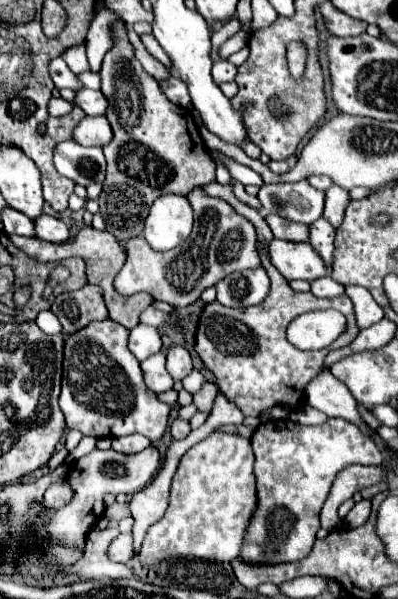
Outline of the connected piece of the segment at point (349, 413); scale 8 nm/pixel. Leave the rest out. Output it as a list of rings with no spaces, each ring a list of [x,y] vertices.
[[[323,369],[321,375],[311,379],[311,383],[305,387],[305,403],[323,411],[327,417],[343,417],[343,419],[359,425],[361,431],[369,435],[367,425],[363,423],[361,415],[357,413],[353,395],[341,381],[337,381],[329,373],[329,369]]]

